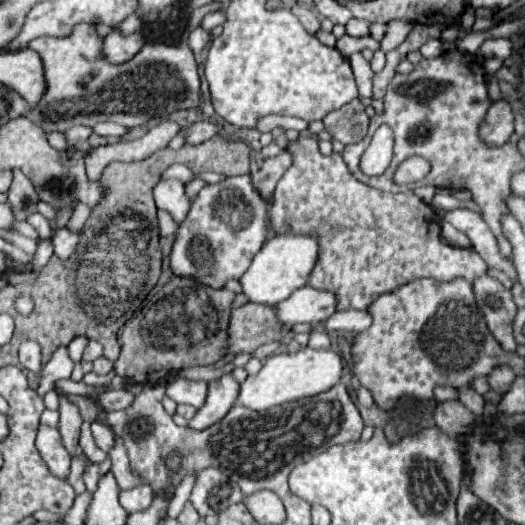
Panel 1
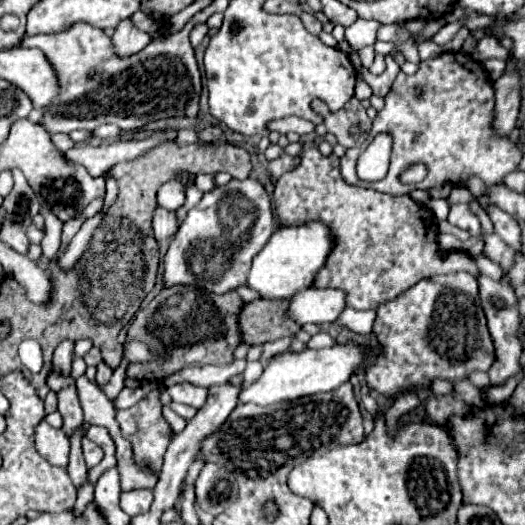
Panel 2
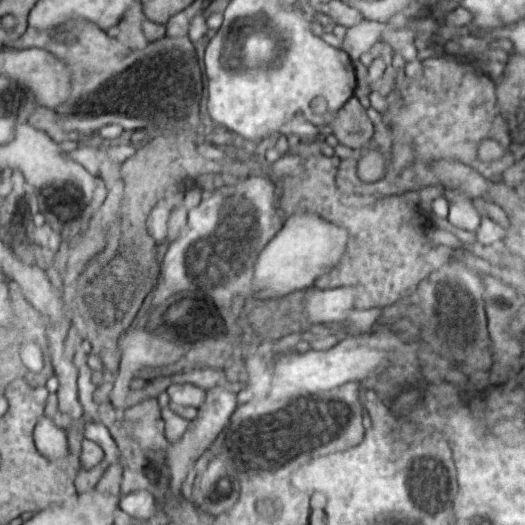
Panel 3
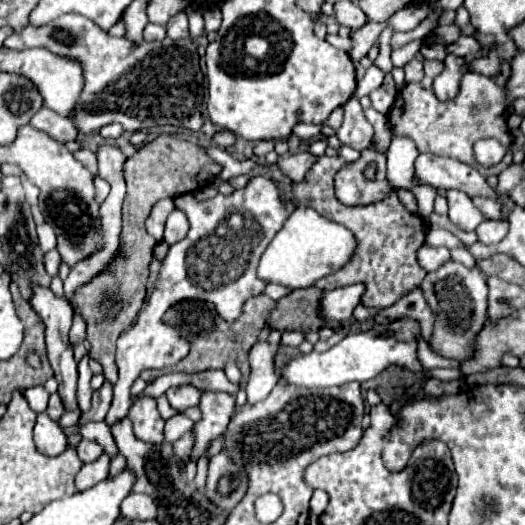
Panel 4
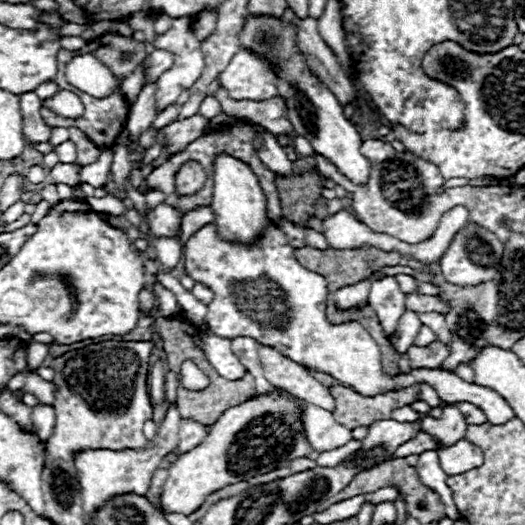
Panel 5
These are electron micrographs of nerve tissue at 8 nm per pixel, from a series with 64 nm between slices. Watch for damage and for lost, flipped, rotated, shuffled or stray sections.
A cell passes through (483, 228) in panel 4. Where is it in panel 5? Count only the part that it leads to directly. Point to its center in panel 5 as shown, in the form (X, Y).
(204, 24)

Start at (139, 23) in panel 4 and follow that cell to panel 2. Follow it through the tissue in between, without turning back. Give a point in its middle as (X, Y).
(127, 40)

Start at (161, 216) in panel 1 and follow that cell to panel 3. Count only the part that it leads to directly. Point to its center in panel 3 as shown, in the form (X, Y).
(158, 224)

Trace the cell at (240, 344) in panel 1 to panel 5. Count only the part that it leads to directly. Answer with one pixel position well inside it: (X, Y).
(299, 197)

